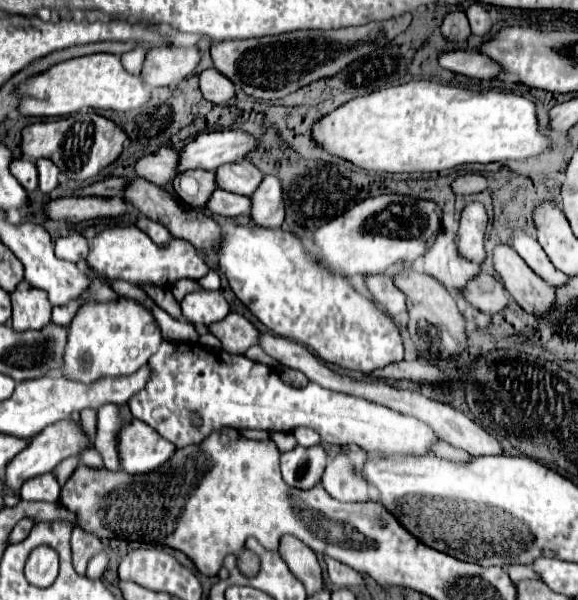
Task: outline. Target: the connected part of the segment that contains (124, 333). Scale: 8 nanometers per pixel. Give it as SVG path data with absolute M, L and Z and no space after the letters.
M119 296L113 302L83 304L69 324L65 350L65 376L79 382L93 382L101 376L127 376L139 370L163 342L161 328L151 310L137 300Z

